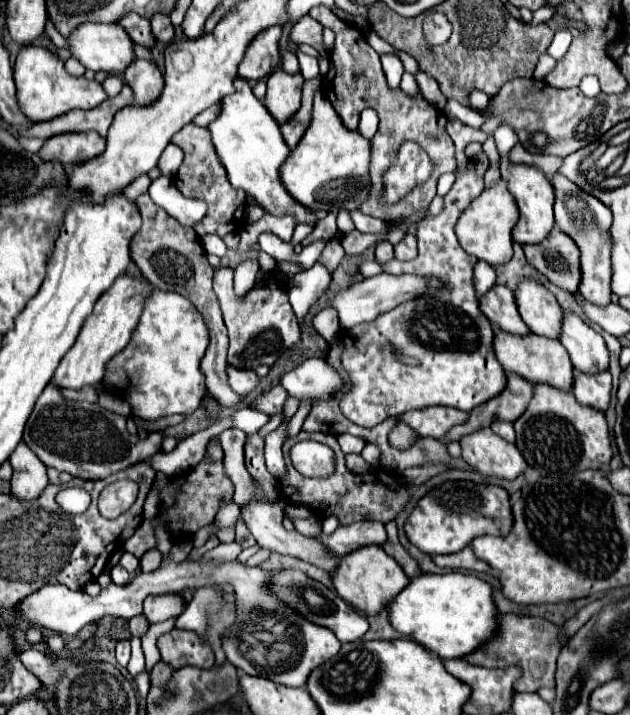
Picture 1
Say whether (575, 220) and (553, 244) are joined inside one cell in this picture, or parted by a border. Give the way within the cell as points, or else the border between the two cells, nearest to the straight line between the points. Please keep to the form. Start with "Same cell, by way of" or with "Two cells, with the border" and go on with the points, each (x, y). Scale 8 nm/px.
Two cells, with the border (555, 226), (561, 232), (570, 236), (579, 249), (581, 281), (578, 293)

